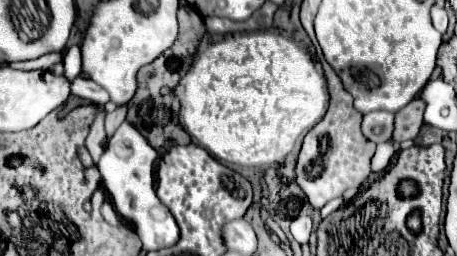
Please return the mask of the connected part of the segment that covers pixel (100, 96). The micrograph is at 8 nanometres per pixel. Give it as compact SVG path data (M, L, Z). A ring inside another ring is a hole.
M77 76L77 78L69 80L69 84L71 84L71 94L75 94L79 98L85 98L97 106L103 106L105 102L109 102L109 94L99 84L95 84L93 80Z

